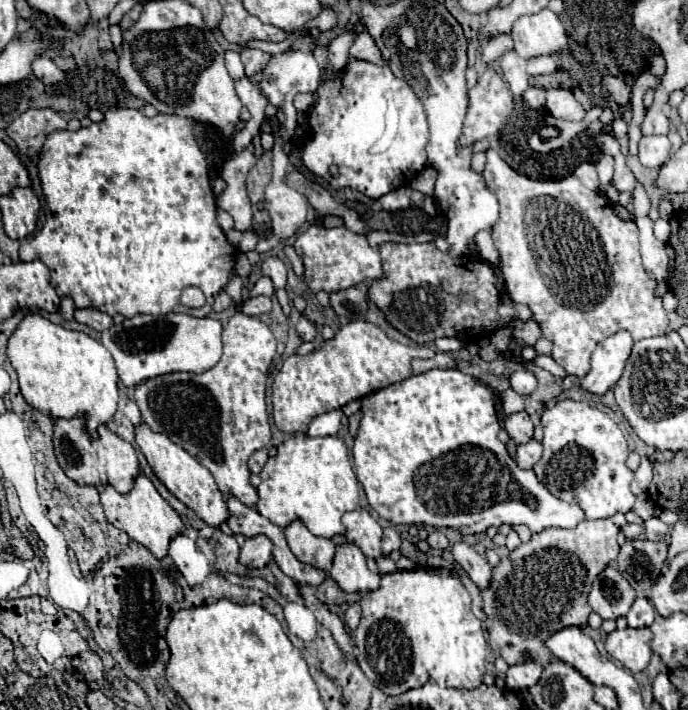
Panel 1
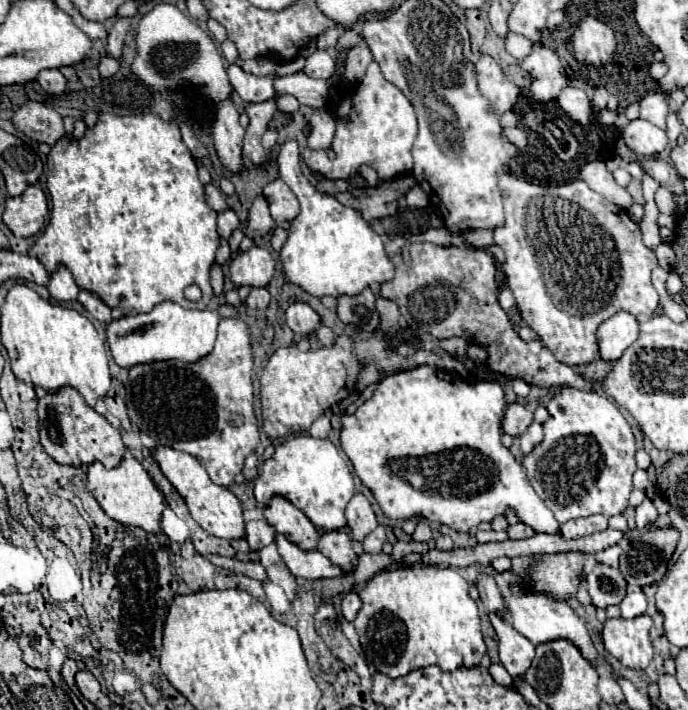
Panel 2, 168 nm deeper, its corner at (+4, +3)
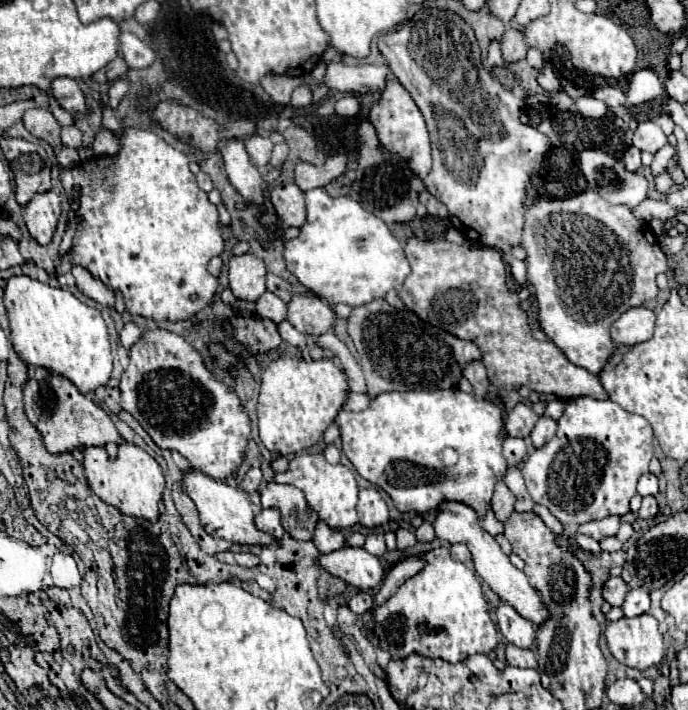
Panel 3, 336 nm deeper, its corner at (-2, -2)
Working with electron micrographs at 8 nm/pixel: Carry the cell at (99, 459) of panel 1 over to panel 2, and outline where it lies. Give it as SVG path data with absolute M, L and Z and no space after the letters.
M63 386L55 392L45 392L41 388L35 390L41 444L55 462L67 466L85 466L91 462L101 462L107 468L117 466L121 462L125 454L125 444L121 440L119 430L113 428L105 416L97 414L91 406L87 406L75 388Z

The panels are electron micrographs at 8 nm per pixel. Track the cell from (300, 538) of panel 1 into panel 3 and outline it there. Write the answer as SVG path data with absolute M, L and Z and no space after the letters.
M269 483L261 491L261 505L277 507L281 511L281 525L293 539L301 539L301 541L313 539L313 531L319 517L307 505L303 493L297 487Z

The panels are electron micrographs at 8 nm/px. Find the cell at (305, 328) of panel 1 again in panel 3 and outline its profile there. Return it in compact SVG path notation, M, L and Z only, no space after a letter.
M295 295L289 301L289 323L305 335L323 335L333 329L335 313L333 309L315 295Z

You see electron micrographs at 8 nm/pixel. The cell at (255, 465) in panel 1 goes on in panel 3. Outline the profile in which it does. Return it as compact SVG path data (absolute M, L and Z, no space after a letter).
M251 467L251 469L245 473L243 481L241 481L241 489L243 489L243 491L247 491L249 495L253 495L253 493L259 489L261 481L263 481L261 469L259 469L259 467Z

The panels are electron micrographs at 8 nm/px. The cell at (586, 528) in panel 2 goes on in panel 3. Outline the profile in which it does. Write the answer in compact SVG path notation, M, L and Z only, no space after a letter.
M605 517L601 521L589 521L579 525L579 533L589 535L593 539L605 539L619 531L619 517Z

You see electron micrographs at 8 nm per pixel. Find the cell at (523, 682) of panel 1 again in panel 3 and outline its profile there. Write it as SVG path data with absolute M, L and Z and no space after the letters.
M507 643L505 655L507 655L507 665L511 665L511 667L537 669L537 659L535 659L533 649L521 649L521 647L515 647L515 645Z

